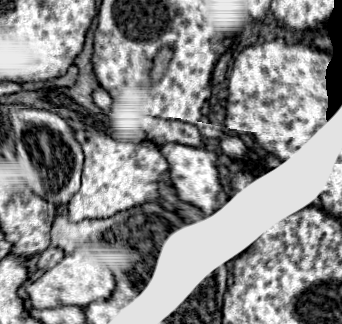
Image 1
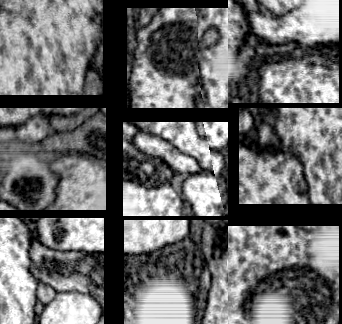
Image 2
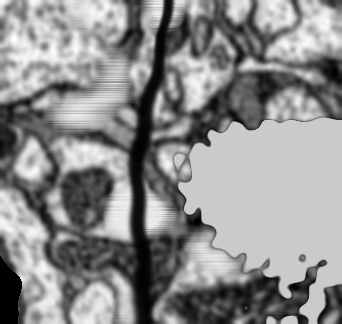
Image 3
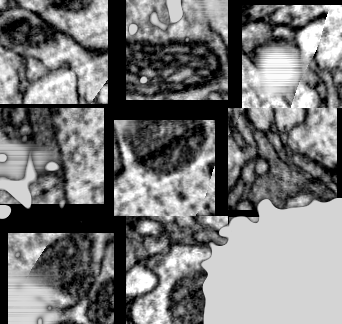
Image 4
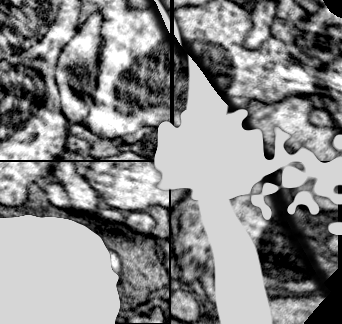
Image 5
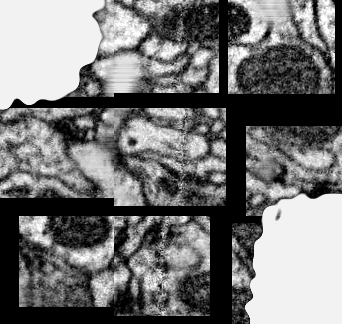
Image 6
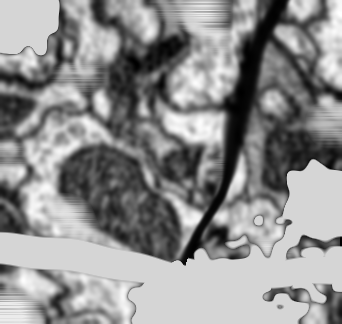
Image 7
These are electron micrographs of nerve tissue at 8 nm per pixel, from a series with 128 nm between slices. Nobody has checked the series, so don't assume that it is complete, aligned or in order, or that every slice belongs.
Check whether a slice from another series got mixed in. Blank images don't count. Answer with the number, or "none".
6

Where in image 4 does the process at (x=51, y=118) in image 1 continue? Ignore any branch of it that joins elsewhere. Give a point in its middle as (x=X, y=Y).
(x=139, y=281)

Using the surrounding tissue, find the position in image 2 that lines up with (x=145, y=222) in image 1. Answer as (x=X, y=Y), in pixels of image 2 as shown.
(x=172, y=264)

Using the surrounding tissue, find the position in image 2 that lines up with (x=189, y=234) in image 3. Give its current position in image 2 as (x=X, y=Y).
(x=218, y=247)

